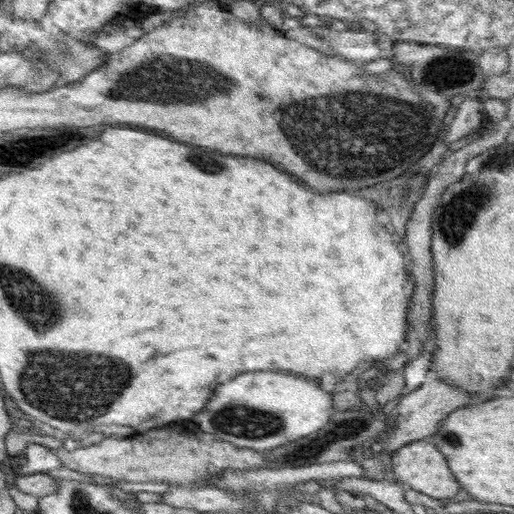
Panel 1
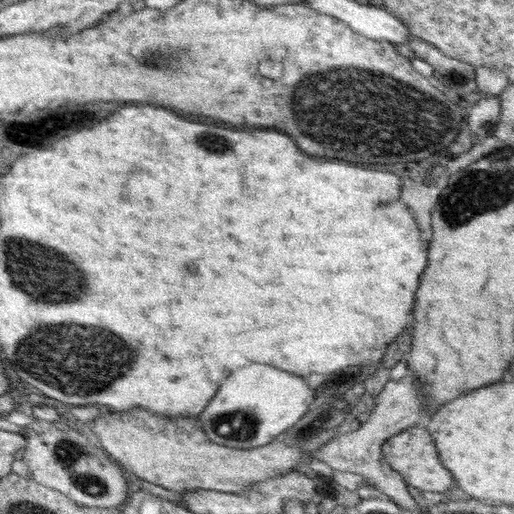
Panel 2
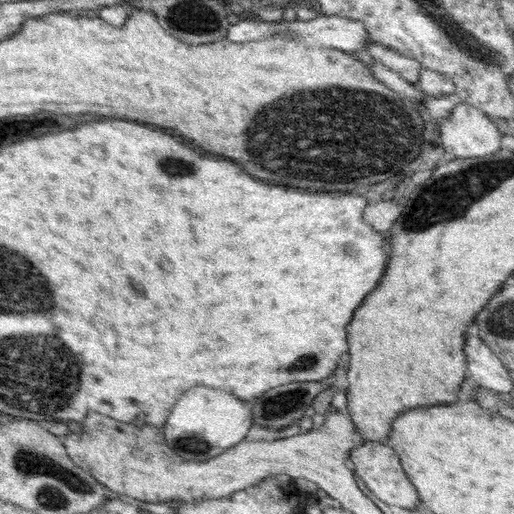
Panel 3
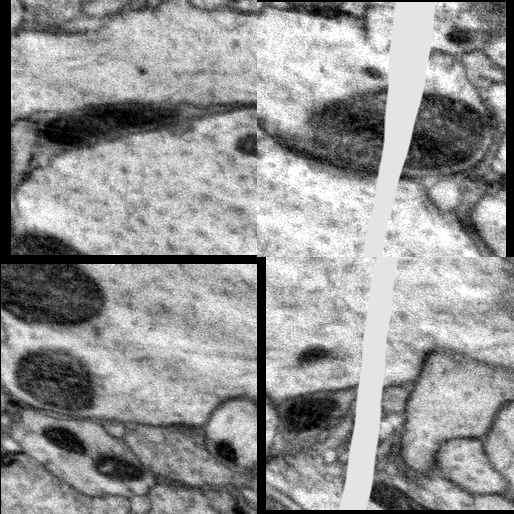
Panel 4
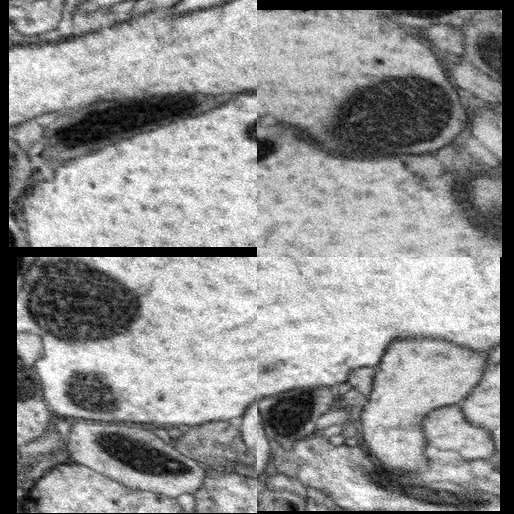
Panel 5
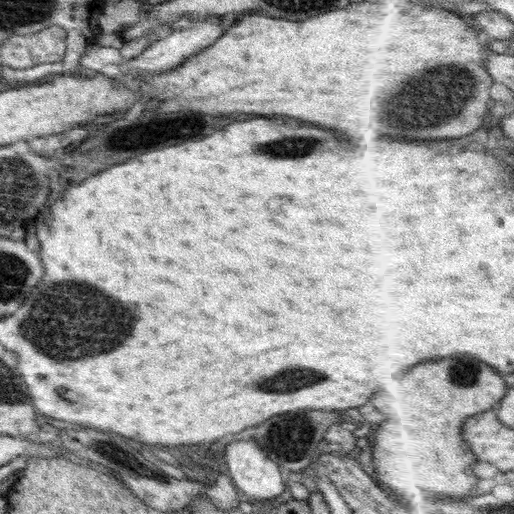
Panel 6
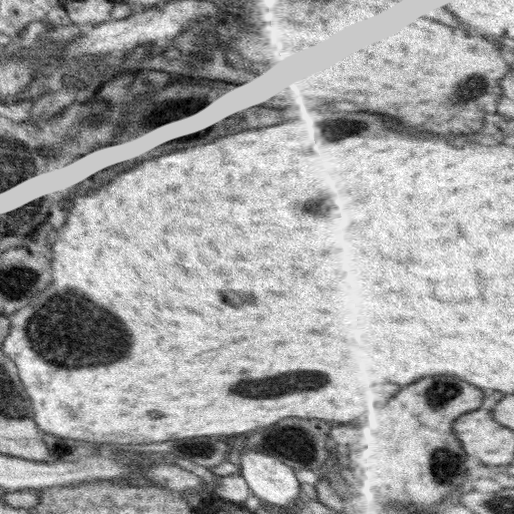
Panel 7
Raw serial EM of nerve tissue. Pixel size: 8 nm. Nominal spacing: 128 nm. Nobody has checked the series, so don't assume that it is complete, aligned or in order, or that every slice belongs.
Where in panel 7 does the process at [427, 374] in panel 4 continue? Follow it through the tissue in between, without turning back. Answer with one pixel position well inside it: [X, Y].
[415, 458]

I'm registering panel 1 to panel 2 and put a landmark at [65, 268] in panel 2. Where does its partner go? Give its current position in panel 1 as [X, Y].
[63, 298]

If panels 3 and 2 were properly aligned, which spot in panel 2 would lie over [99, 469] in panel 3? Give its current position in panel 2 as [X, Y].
[140, 459]

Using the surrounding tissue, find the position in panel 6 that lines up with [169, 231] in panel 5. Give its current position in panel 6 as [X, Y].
[166, 248]

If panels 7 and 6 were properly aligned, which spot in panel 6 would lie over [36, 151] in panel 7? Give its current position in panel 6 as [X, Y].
[48, 167]

